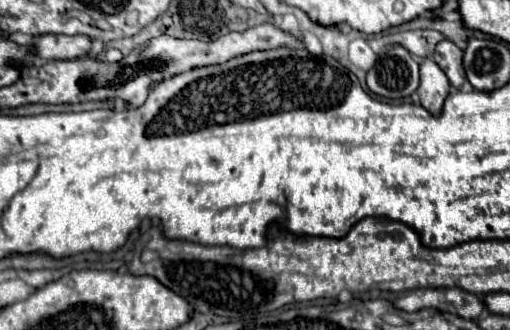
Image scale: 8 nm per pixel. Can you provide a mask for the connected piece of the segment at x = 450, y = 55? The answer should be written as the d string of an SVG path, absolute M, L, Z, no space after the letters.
M450 40L438 42L438 46L432 54L434 62L440 64L440 68L444 70L444 74L448 76L448 80L454 88L460 88L462 82L466 80L466 74L462 68L462 56L464 56L464 52Z

